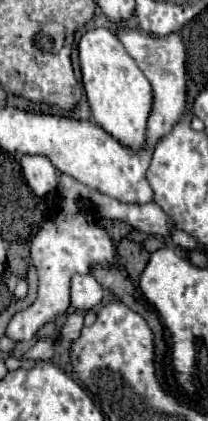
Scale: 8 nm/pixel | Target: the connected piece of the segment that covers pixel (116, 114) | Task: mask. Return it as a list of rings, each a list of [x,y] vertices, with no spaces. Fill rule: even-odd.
[[[104,27],[84,33],[78,51],[80,51],[82,81],[94,123],[102,127],[106,133],[110,133],[116,141],[126,145],[128,149],[132,151],[142,149],[142,145],[146,143],[146,125],[154,101],[154,91],[150,81],[138,69],[136,61],[126,53],[120,39]]]

